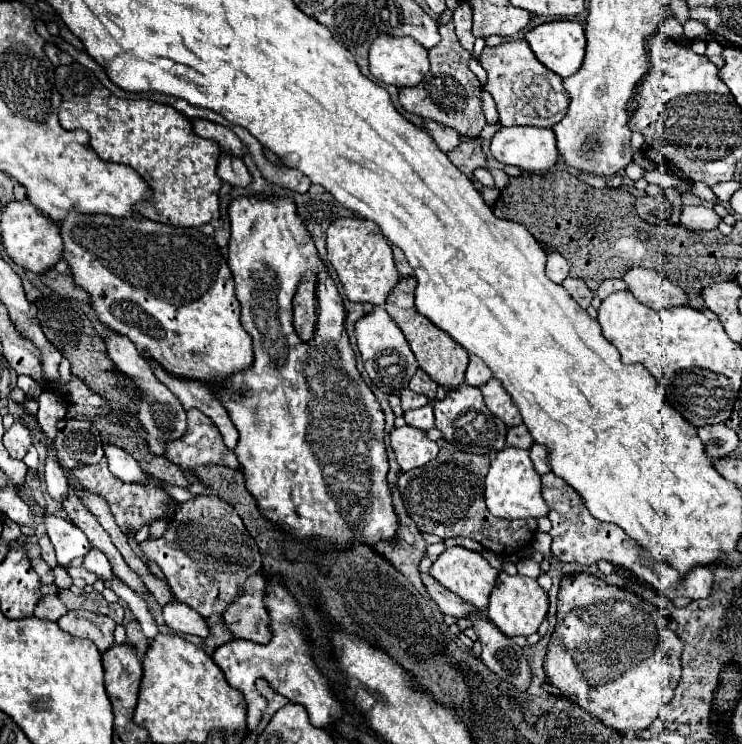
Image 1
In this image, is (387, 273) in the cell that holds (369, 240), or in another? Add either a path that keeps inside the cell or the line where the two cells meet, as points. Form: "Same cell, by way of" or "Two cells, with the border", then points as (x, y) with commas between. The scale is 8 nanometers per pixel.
Same cell, by way of (385, 250)

